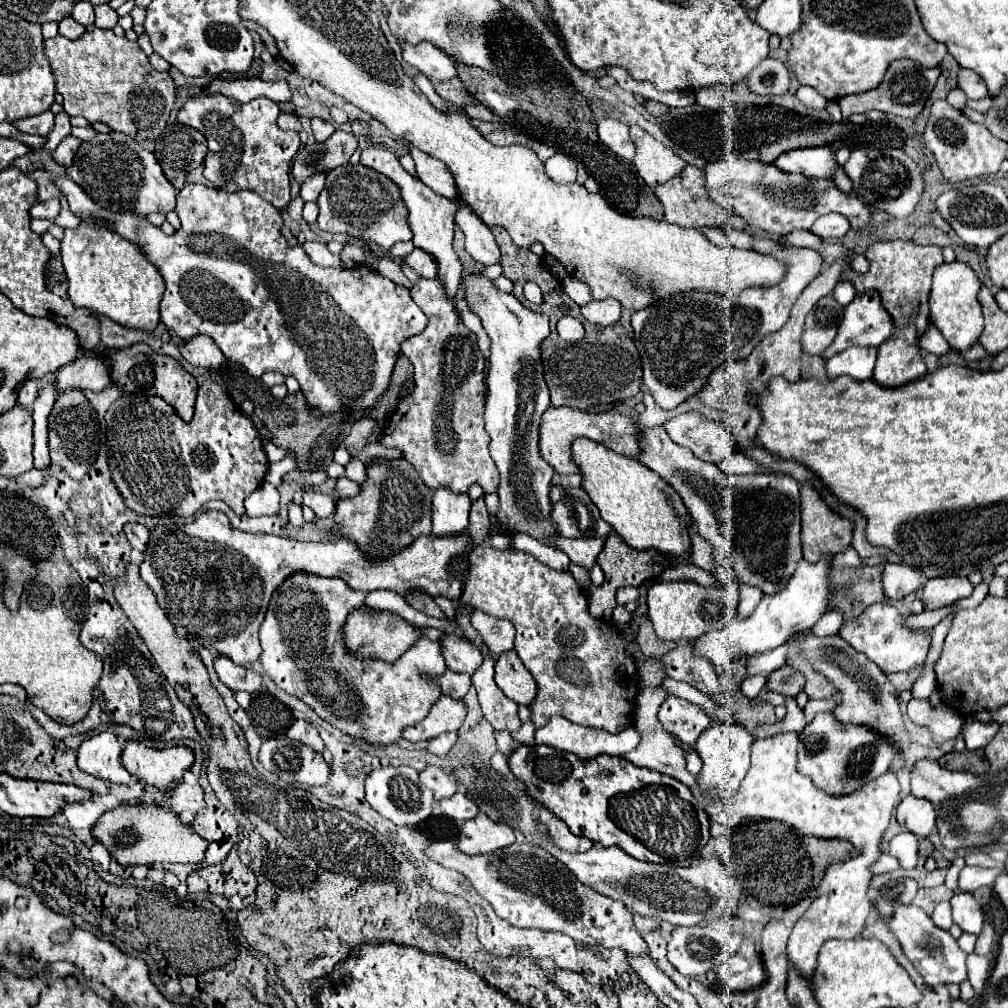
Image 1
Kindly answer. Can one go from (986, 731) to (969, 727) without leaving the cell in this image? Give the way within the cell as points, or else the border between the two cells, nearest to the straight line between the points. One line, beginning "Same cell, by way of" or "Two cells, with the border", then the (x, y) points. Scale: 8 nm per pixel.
Same cell, by way of (978, 734)

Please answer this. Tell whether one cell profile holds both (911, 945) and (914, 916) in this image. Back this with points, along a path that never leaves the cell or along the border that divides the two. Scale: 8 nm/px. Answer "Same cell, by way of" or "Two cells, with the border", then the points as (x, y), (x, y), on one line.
Same cell, by way of (908, 931)

